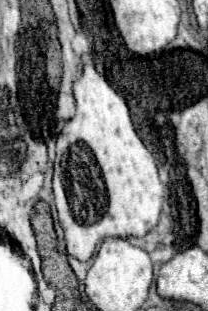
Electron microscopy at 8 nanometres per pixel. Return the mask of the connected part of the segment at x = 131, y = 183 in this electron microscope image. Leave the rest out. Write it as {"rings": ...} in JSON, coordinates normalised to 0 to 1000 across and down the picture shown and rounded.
{"rings":[[[447,199],[409,206],[399,244],[351,270],[351,302],[370,322],[370,360],[313,399],[274,450],[255,630],[284,714],[313,746],[313,785],[332,823],[370,836],[428,836],[457,810],[457,791],[514,759],[688,765],[716,740],[736,740],[774,695],[793,598],[764,579],[755,521],[736,495],[697,476],[697,463],[678,457],[678,444],[639,412],[601,315],[572,309],[486,238],[466,238]]]}

